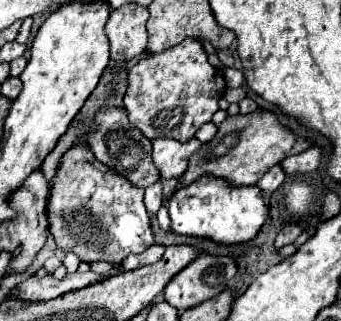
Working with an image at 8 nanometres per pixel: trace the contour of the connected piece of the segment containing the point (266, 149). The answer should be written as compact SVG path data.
M253 111L249 115L233 115L233 117L227 117L219 125L217 135L209 143L203 143L203 147L199 151L195 151L195 155L191 155L189 167L179 177L175 191L181 187L187 187L189 183L195 183L197 179L201 179L205 175L225 179L233 187L255 185L257 179L263 177L273 165L281 163L289 155L297 155L301 151L305 151L307 147L311 147L311 143L293 135L269 111Z

